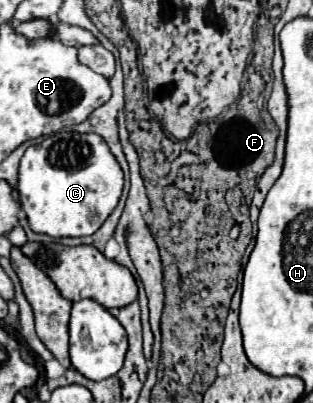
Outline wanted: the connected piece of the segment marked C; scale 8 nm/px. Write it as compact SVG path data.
M57 132L47 136L41 144L29 146L19 164L19 182L17 192L21 208L27 214L29 226L37 234L47 234L51 238L67 236L89 236L99 230L105 218L113 212L121 198L123 190L123 172L107 148L101 136L95 134L77 134L77 132Z

